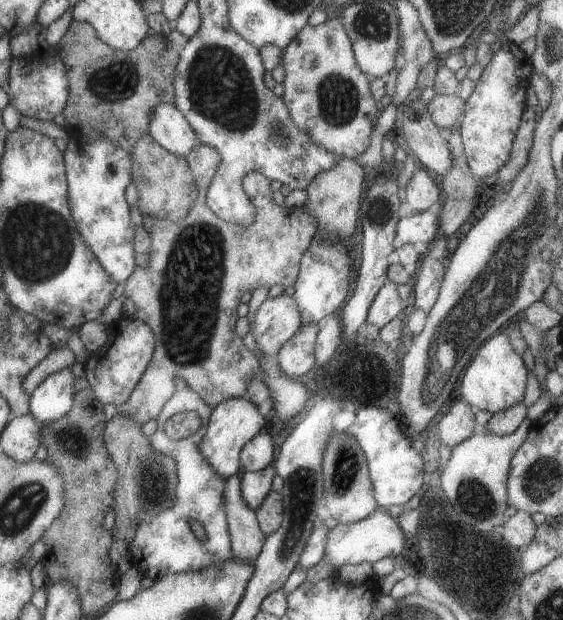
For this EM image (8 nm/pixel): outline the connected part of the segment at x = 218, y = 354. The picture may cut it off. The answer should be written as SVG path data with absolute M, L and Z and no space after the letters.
M197 143L185 159L198 191L193 207L182 220L153 222L151 232L148 233L148 265L145 268L135 266L124 286L125 297L137 307L131 317L144 321L155 336L154 350L143 375L128 400L117 408L117 412L127 414L138 424L156 419L163 404L175 393L174 381L177 378L183 380L211 409L227 398L246 397L247 382L253 378L260 379L262 371L254 355L235 334L238 299L245 291L251 293L253 289L261 286L293 286L300 268L301 256L317 230L315 219L305 209L277 206L271 198L270 180L259 172L246 173L242 179L246 196L255 203L254 220L243 227L225 223L206 204L206 191L220 161L216 149Z

